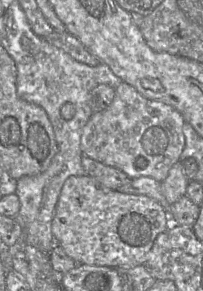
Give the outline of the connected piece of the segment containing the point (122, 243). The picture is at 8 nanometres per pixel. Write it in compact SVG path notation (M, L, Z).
M89 175L83 176L71 176L63 184L59 200L55 209L55 214L52 220L52 234L55 239L55 245L60 246L63 251L73 259L78 265L95 265L95 266L105 266L115 269L130 269L139 265L145 265L148 254L154 244L157 236L168 229L171 225L170 216L167 214L165 209L160 205L159 202L148 197L146 195L128 194L115 189L108 189L102 186L96 179Z

